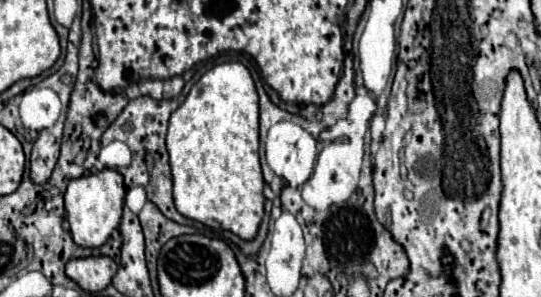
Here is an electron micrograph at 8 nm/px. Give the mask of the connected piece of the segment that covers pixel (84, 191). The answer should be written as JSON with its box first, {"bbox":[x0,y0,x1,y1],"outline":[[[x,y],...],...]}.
{"bbox":[65,169,125,247],"outline":[[[103,169],[95,175],[69,181],[65,191],[65,211],[71,229],[71,237],[81,247],[101,247],[111,233],[119,227],[125,201],[123,175],[115,169]]]}

